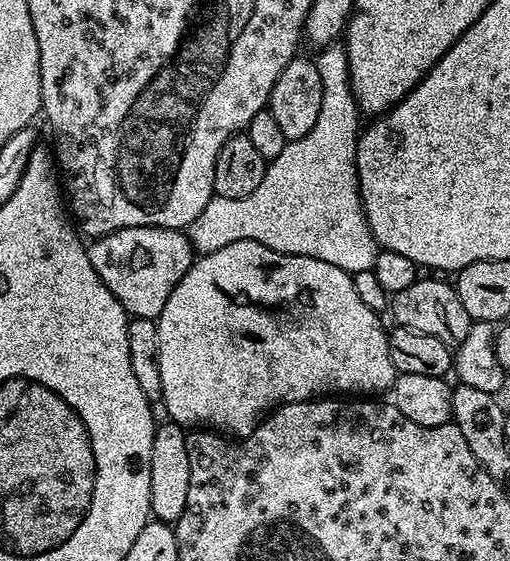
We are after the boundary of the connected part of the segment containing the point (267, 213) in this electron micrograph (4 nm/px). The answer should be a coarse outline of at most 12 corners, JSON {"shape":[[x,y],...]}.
{"shape":[[347,50],[314,62],[313,130],[245,198],[211,197],[196,253],[252,240],[350,273],[381,249],[357,182]]}

